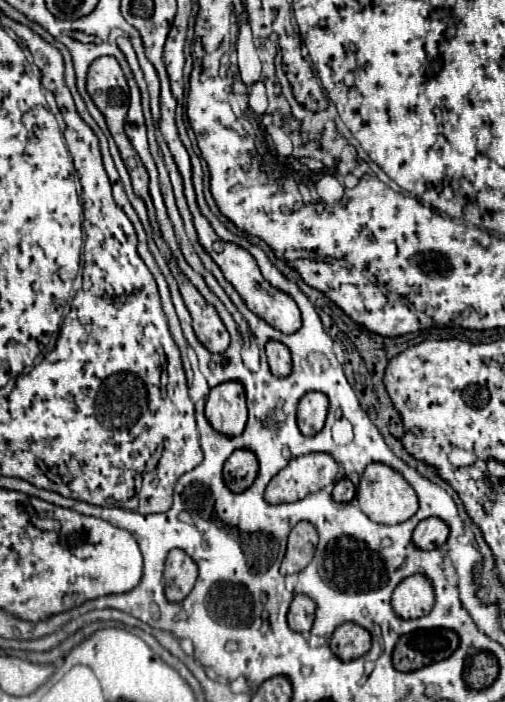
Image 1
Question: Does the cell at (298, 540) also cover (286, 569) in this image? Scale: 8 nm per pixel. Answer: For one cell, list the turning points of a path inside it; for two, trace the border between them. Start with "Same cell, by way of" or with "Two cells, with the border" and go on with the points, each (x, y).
Same cell, by way of (294, 555)

